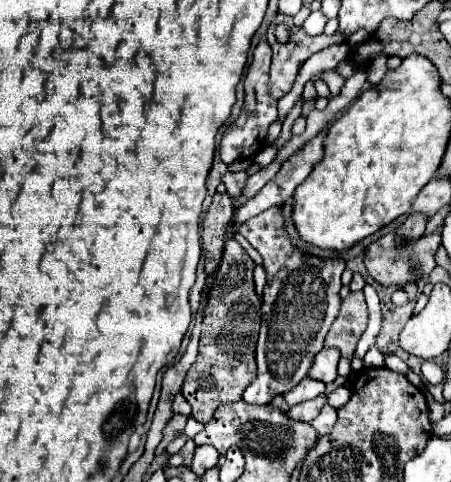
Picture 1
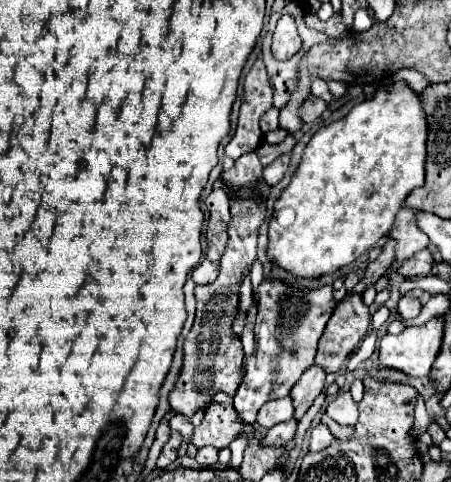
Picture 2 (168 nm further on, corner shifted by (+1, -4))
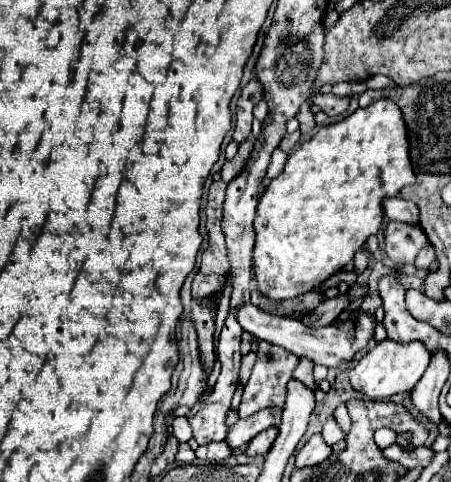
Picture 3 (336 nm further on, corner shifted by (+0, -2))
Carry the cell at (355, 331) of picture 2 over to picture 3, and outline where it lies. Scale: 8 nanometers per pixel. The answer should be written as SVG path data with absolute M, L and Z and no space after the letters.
M300 358L300 362L298 362L298 366L294 368L294 378L296 380L300 380L300 382L304 382L310 390L314 390L314 382L312 382L312 360L308 360L308 358Z

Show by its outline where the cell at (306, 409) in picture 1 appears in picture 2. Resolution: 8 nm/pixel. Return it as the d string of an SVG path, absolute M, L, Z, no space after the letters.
M291 418L289 422L281 422L275 428L271 428L265 438L263 438L263 446L281 446L287 444L289 440L293 440L295 430L297 430L297 418Z

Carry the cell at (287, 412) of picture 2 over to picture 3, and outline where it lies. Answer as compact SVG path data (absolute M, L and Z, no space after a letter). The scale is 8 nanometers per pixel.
M260 412L246 420L238 420L234 426L228 428L226 444L230 446L230 450L236 450L248 444L248 440L252 440L256 434L264 432L270 426L278 426L278 424L280 424L280 412Z

